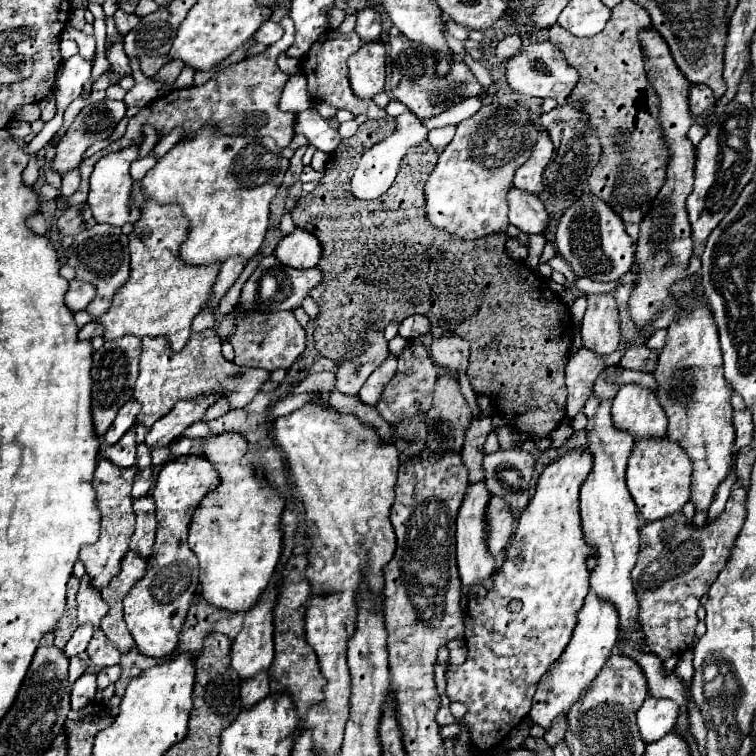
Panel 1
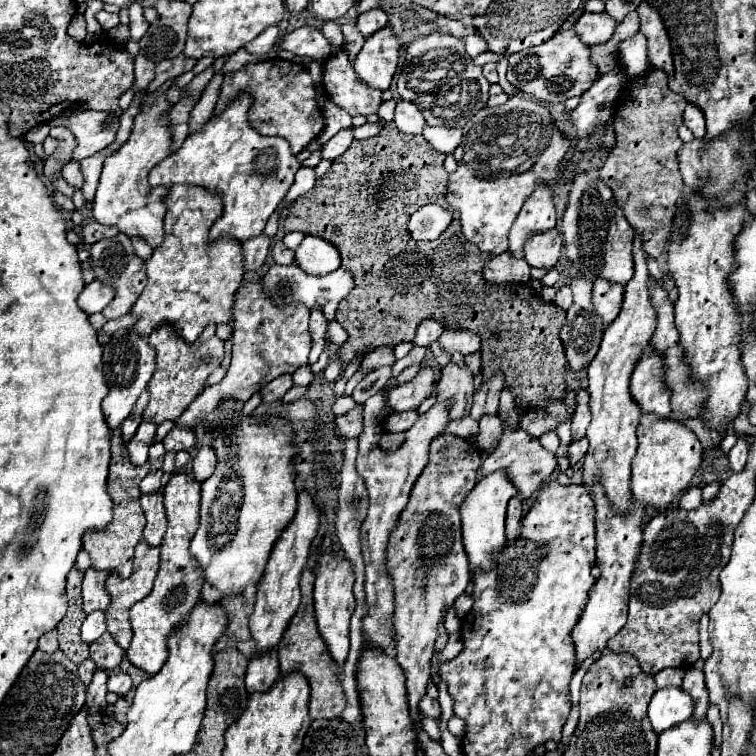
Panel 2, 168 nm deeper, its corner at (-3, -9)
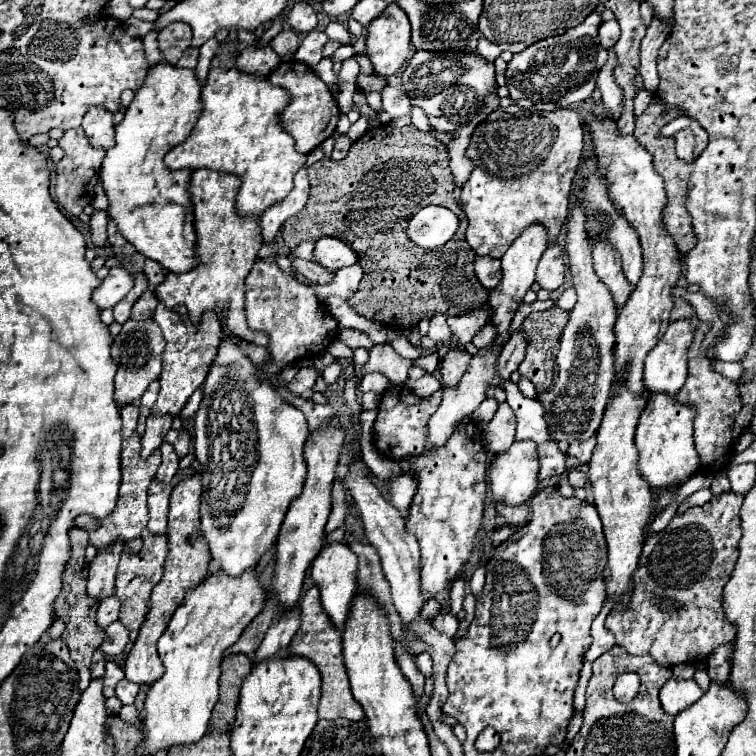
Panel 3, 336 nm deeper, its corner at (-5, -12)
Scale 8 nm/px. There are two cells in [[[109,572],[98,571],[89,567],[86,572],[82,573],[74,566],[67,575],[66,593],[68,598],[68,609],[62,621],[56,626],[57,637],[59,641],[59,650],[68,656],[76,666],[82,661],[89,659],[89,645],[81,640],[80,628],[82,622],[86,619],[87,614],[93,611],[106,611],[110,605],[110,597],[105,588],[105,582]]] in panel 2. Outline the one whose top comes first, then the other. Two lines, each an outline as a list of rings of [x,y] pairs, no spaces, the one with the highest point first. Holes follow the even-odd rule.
[[[74,566],[67,575],[66,593],[68,609],[62,621],[56,626],[59,650],[68,656],[76,666],[89,659],[89,645],[81,640],[80,628],[87,613],[83,610],[81,583],[84,573]]]
[[[89,567],[84,572],[81,583],[81,595],[83,599],[84,613],[90,614],[93,611],[106,611],[110,605],[110,597],[105,588],[105,582],[109,572],[98,571]]]

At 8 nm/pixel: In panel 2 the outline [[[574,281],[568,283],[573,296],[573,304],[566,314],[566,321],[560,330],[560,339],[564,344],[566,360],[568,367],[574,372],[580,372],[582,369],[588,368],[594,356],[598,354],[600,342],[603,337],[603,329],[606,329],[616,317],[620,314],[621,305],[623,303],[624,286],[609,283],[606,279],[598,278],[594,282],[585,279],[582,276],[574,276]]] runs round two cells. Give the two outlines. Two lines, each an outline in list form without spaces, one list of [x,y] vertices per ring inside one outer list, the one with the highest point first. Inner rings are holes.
[[[574,276],[574,281],[568,283],[573,296],[573,304],[566,314],[566,321],[560,330],[560,339],[564,344],[568,367],[574,372],[588,368],[594,356],[598,354],[603,337],[602,318],[596,314],[592,303],[593,281],[582,276]]]
[[[598,278],[593,282],[591,295],[596,314],[602,318],[603,329],[606,329],[620,314],[624,286]]]

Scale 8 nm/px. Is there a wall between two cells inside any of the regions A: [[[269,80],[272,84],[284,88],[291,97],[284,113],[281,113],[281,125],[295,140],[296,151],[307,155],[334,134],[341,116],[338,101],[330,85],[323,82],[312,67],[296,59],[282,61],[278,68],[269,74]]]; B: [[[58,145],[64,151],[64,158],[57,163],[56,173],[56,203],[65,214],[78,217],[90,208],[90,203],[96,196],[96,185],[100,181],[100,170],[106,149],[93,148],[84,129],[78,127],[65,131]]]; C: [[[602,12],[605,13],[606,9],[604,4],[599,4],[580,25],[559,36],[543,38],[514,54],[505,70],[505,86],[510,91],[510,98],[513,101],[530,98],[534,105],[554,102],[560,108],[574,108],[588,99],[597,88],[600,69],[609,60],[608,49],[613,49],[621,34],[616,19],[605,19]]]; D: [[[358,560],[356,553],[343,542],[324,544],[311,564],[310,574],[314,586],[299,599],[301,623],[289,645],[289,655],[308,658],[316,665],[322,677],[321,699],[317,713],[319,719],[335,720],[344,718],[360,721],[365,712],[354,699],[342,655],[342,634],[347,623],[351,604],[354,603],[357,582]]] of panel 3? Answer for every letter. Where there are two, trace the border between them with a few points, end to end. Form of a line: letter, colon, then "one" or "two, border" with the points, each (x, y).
A: one
B: one
C: two, border (604, 18), (598, 28), (597, 37), (599, 43), (607, 49)
D: two, border (314, 584), (318, 590), (323, 610), (340, 632)

